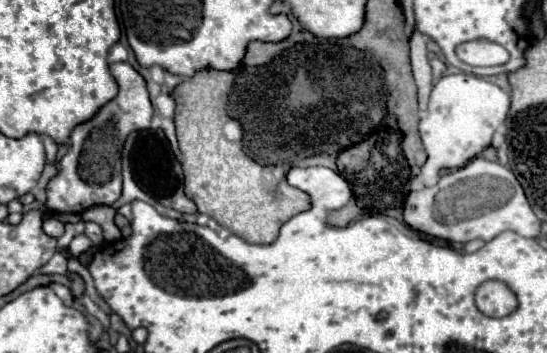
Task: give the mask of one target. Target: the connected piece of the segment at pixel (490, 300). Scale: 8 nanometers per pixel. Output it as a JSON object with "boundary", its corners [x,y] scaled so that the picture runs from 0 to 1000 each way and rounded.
{"boundary":[[[883,799],[868,833],[872,873],[890,895],[927,895],[934,878],[941,878],[941,833],[920,810],[920,799]]]}

